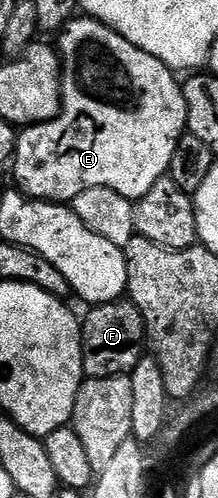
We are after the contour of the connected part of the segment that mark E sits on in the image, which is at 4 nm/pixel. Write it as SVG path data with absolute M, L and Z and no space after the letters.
M77 16L59 31L60 115L54 120L19 131L16 140L16 182L21 194L33 200L70 204L82 192L97 186L110 188L133 200L146 196L160 178L167 175L174 148L186 132L188 109L184 87L162 60L142 52L130 40L102 24L97 18Z

